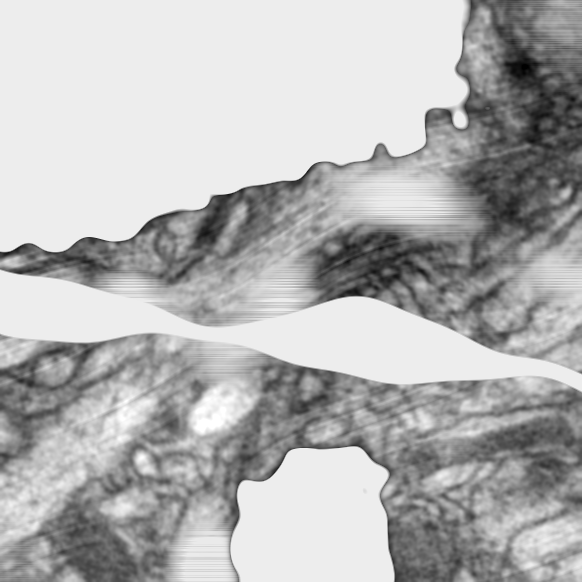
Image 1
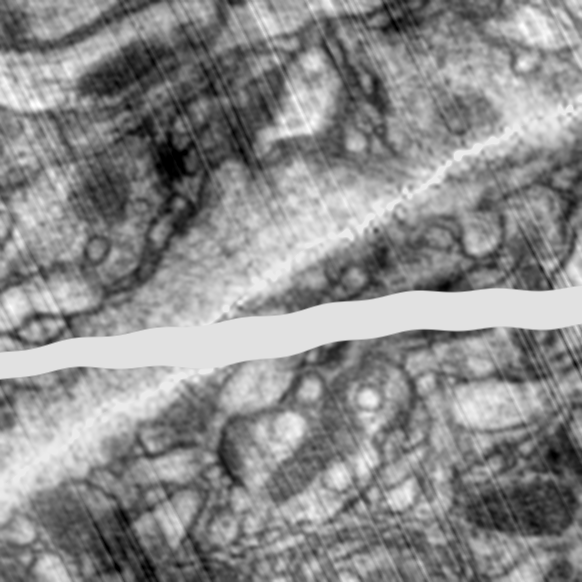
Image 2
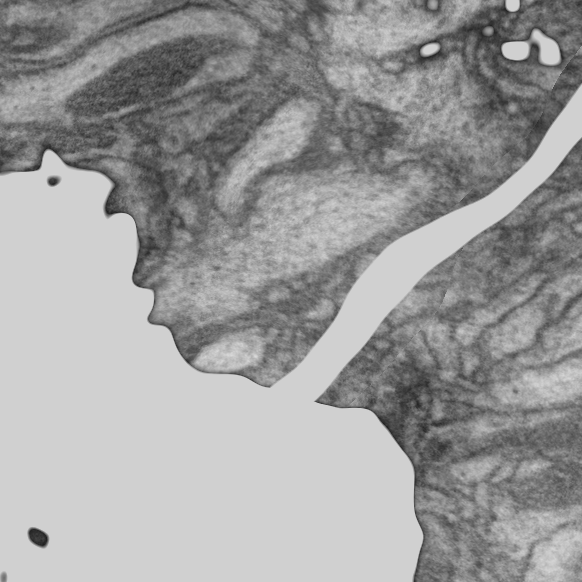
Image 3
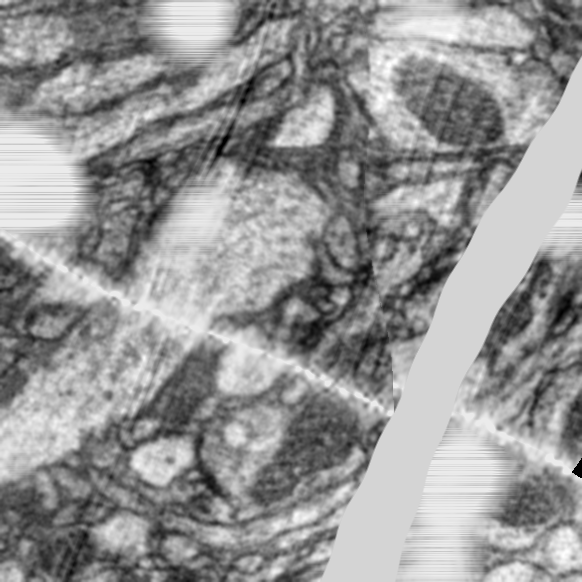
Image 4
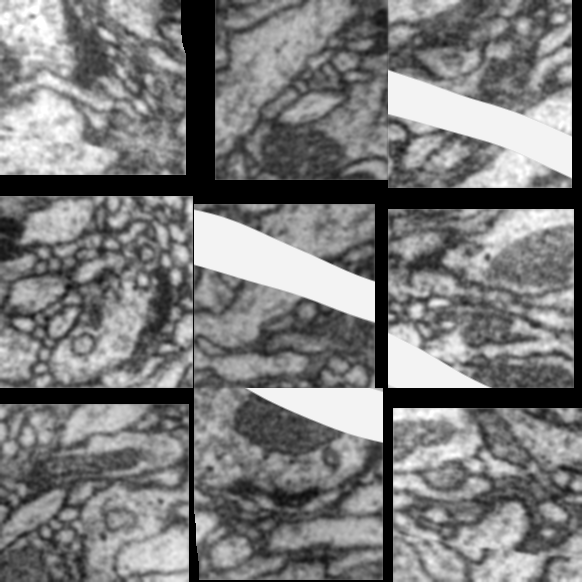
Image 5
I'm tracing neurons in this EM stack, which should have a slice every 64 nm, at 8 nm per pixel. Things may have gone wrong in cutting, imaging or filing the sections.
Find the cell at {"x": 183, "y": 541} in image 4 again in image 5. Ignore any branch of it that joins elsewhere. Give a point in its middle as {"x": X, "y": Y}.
{"x": 60, "y": 326}

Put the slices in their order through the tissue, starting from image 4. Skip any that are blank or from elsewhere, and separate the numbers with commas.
4, 2, 3, 1, 5

